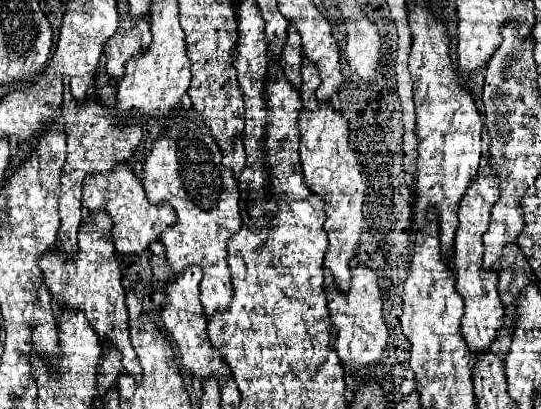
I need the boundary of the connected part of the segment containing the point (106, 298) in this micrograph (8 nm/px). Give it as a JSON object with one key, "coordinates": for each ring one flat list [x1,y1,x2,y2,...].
{"coordinates":[[98,212,96,216,86,218,78,232,78,258,64,260,60,252,46,254,40,260,40,268,44,272,44,286,48,288,56,314,60,312,84,312,92,330,98,334,102,344,116,348,122,352,122,374,128,374,140,384,140,364,136,352,130,344,128,330,128,310,126,310,126,292,122,288,122,274,116,260,116,250,110,236,110,216,106,212]]}

